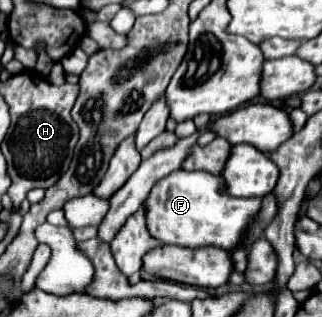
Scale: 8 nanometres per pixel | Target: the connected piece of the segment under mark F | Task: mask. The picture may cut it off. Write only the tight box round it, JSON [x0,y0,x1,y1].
[147,171,263,251]

